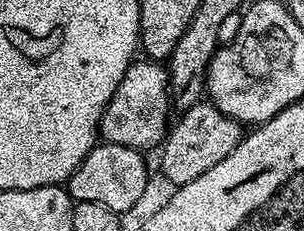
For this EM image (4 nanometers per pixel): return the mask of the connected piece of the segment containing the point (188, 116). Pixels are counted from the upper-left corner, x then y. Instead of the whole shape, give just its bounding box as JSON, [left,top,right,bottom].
[159,100,245,188]

